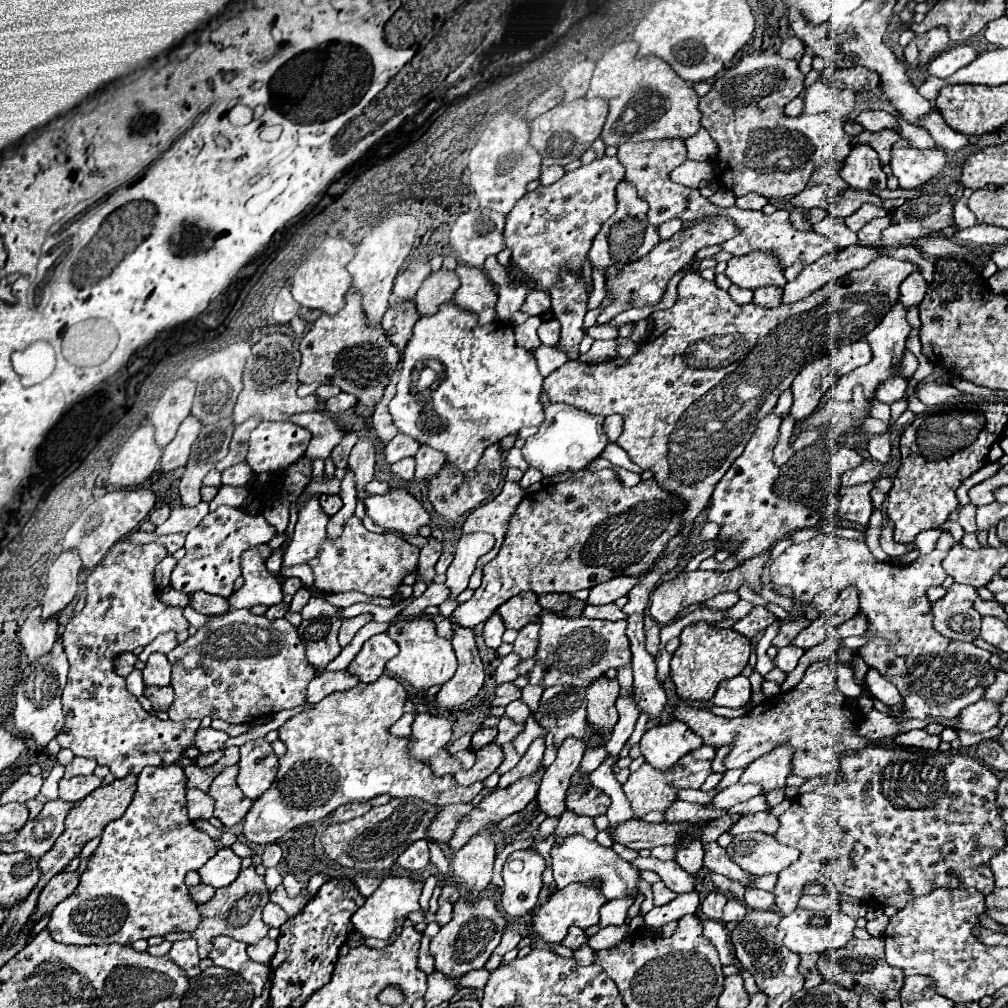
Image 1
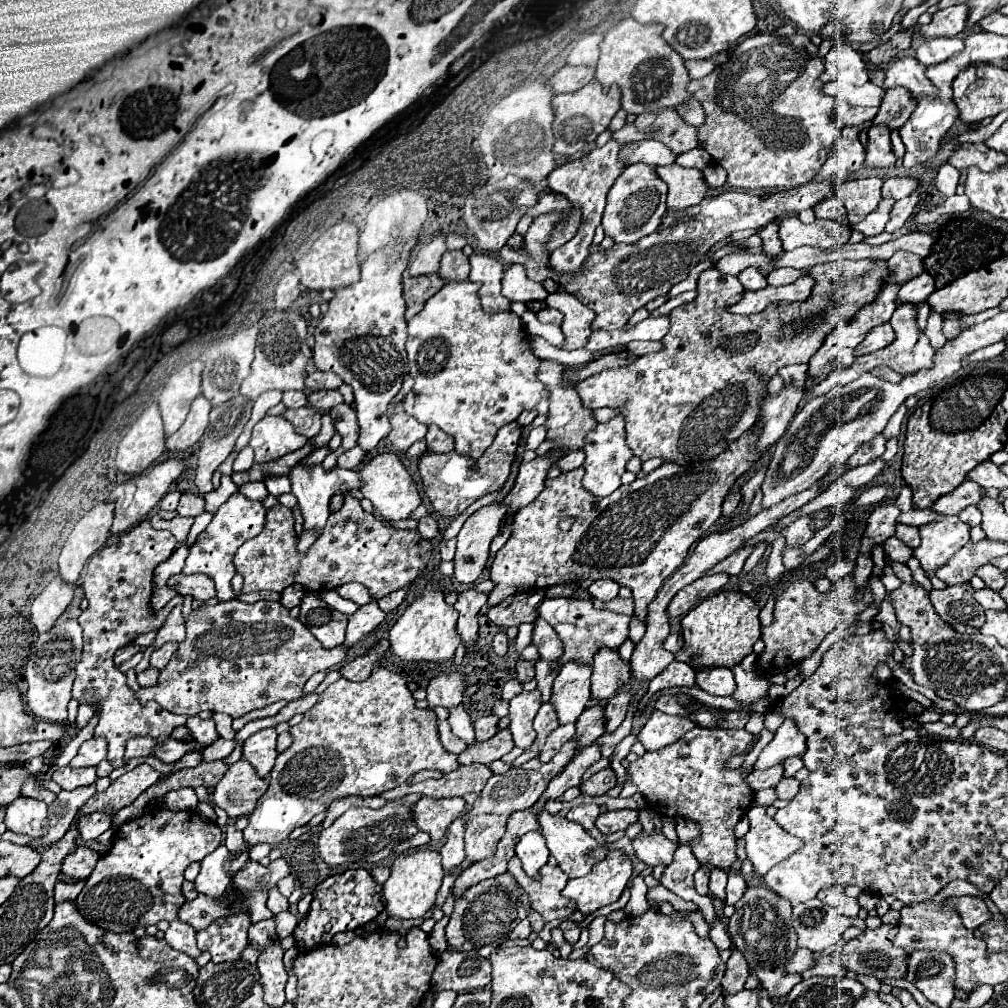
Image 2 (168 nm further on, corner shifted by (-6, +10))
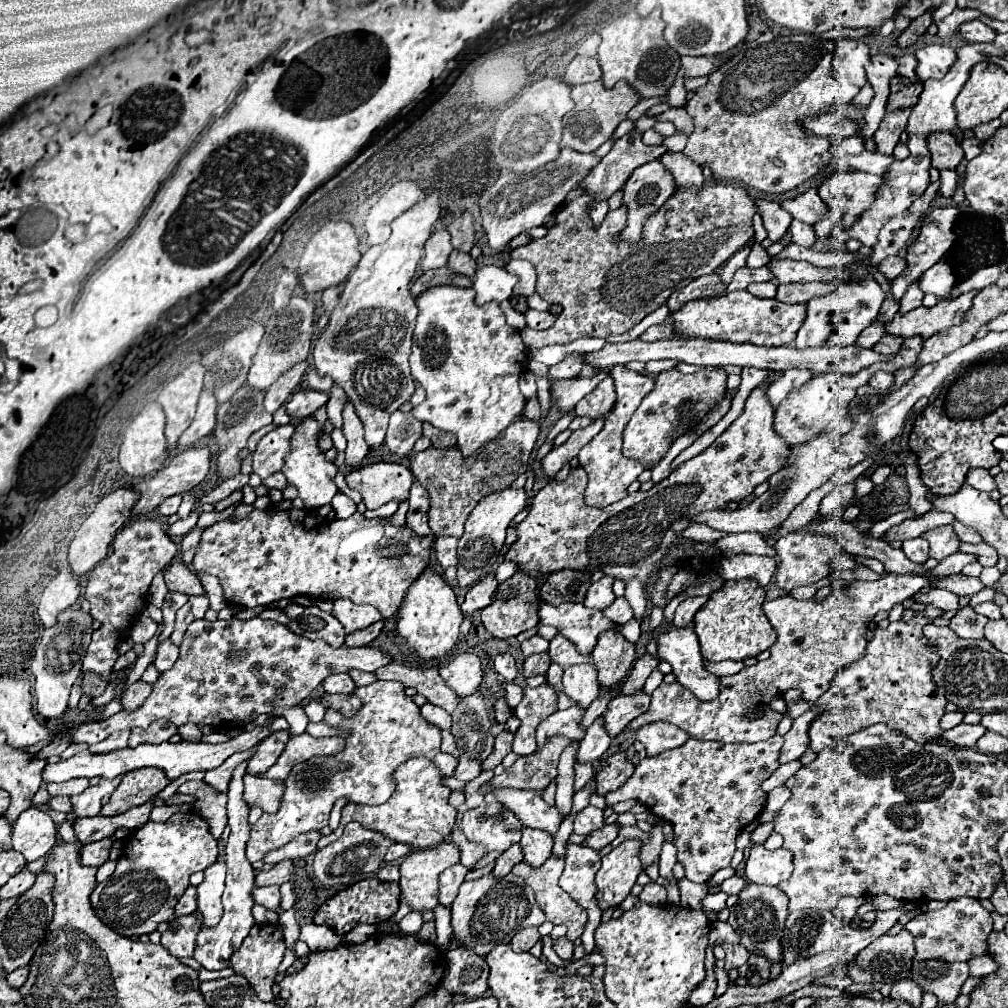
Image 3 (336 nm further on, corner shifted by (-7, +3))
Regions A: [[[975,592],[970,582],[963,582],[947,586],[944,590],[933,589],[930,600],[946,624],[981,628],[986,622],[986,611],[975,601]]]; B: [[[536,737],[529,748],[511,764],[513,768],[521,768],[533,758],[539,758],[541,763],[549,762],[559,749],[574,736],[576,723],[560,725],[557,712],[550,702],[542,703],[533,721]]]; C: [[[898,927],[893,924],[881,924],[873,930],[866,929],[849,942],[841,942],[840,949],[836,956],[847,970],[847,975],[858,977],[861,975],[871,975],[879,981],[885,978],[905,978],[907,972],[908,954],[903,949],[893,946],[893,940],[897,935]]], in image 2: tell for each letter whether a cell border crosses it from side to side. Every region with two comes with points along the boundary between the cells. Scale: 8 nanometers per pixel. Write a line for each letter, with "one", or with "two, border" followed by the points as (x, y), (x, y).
A: one
B: two, border (559, 724), (546, 737), (538, 756)
C: one

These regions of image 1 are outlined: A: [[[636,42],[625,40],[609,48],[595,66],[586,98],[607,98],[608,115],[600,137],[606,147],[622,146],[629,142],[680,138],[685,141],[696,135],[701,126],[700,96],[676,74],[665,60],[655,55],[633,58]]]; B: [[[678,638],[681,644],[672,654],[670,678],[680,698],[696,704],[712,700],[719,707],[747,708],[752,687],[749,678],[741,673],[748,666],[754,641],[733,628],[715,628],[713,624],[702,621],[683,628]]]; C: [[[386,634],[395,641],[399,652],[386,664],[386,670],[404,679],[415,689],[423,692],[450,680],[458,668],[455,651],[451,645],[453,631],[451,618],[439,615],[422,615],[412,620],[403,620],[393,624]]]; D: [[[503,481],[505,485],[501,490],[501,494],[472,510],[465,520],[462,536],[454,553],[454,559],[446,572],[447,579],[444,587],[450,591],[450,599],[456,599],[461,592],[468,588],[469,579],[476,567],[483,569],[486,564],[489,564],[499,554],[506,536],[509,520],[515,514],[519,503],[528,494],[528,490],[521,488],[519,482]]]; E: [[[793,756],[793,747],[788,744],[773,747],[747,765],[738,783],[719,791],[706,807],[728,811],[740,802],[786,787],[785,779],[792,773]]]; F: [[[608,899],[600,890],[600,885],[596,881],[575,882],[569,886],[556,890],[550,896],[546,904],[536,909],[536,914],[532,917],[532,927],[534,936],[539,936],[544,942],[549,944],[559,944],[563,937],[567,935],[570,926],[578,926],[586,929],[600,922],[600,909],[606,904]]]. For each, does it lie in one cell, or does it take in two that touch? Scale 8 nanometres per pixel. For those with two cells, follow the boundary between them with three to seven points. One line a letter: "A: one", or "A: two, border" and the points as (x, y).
A: one
B: two, border (740, 675), (737, 674), (723, 679), (716, 687), (712, 699)
C: two, border (425, 615), (434, 623), (434, 629), (440, 635), (450, 640)
D: two, border (462, 534), (479, 531), (490, 533), (493, 537), (492, 547), (476, 562), (476, 566)
E: two, border (738, 783), (757, 783), (763, 793)
F: one

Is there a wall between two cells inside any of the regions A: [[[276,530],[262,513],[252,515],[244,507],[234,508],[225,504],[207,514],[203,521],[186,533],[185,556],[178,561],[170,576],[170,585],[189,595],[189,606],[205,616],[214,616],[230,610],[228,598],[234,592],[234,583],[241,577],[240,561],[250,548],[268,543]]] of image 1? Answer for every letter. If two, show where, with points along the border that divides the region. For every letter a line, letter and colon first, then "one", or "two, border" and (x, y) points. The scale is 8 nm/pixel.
A: two, border (189, 595), (197, 590), (201, 590), (227, 598)

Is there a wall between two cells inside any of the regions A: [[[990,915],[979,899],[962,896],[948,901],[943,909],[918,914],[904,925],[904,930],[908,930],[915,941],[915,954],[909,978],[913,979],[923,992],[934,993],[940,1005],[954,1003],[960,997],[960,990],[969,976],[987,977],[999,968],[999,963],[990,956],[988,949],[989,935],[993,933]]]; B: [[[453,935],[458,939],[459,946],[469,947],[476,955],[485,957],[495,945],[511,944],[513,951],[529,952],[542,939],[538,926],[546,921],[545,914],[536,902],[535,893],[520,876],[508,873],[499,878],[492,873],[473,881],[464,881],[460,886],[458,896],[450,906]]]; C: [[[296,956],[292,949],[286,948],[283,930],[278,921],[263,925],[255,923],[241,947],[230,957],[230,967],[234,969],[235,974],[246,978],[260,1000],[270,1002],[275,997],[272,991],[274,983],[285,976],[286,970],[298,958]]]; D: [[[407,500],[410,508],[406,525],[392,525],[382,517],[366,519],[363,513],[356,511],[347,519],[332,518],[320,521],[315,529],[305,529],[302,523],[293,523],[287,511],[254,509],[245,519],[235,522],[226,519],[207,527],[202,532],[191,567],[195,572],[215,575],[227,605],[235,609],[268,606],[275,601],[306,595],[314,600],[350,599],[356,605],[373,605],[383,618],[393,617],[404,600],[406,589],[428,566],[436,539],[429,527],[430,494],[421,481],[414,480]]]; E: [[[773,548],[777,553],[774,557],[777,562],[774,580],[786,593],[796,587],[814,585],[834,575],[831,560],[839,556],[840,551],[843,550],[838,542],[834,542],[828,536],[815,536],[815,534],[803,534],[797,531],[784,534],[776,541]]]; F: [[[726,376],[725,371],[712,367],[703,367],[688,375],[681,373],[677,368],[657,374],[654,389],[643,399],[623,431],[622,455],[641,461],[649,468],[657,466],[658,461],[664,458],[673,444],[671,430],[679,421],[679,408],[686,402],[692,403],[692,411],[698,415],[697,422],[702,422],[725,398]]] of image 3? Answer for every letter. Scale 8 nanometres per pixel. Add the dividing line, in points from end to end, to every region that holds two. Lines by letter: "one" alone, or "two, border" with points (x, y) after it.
A: two, border (988, 954), (975, 956), (968, 963), (970, 975)
B: two, border (537, 927), (535, 925), (525, 926), (510, 940), (511, 943)
C: two, border (286, 948), (283, 952), (282, 960), (275, 971), (278, 978)
D: two, border (406, 525), (419, 536), (430, 534)
E: one
F: one

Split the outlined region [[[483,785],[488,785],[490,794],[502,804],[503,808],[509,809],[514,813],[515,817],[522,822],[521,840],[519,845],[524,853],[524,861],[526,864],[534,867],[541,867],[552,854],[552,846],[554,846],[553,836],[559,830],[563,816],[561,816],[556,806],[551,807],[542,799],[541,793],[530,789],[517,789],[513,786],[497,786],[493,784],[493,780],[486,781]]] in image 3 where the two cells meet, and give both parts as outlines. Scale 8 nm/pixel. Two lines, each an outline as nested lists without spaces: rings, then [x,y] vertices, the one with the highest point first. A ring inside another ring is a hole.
[[[493,780],[486,781],[490,794],[509,809],[522,822],[522,826],[543,829],[554,836],[559,830],[563,816],[556,806],[551,807],[542,799],[541,793],[530,789],[517,789],[513,786],[497,786]]]
[[[523,826],[519,842],[526,864],[541,867],[552,854],[554,838],[543,829]]]

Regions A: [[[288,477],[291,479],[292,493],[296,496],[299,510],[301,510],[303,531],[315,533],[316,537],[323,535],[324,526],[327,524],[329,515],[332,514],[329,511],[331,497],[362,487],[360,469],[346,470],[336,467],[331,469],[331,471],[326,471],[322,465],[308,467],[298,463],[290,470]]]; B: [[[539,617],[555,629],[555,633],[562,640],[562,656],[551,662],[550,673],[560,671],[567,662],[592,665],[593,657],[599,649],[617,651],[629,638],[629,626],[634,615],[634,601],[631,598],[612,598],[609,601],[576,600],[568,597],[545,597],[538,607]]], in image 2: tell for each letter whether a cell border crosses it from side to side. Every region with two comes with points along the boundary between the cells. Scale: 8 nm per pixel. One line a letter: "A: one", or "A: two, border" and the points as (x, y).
A: one
B: two, border (592, 600), (592, 604), (596, 608), (608, 609), (631, 616)

